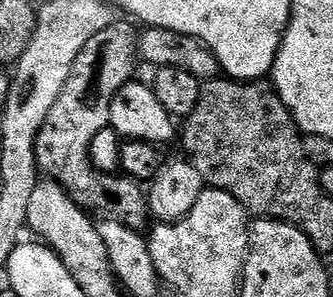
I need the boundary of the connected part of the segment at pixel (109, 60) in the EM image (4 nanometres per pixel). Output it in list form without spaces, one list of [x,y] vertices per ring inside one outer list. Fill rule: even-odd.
[[[117,20],[103,28],[103,32],[96,34],[83,52],[79,52],[71,76],[67,76],[67,84],[63,84],[63,92],[59,92],[59,100],[55,100],[55,108],[51,108],[47,122],[39,132],[35,152],[40,173],[64,186],[70,194],[80,196],[80,205],[90,215],[101,220],[110,218],[141,232],[151,222],[146,199],[141,197],[133,202],[132,188],[117,186],[116,177],[94,170],[89,156],[95,136],[109,126],[111,100],[115,100],[127,83],[134,81],[136,74],[133,73],[139,67],[139,34],[136,29],[133,31],[132,21],[124,21]],[[132,206],[133,210],[129,210]]]

